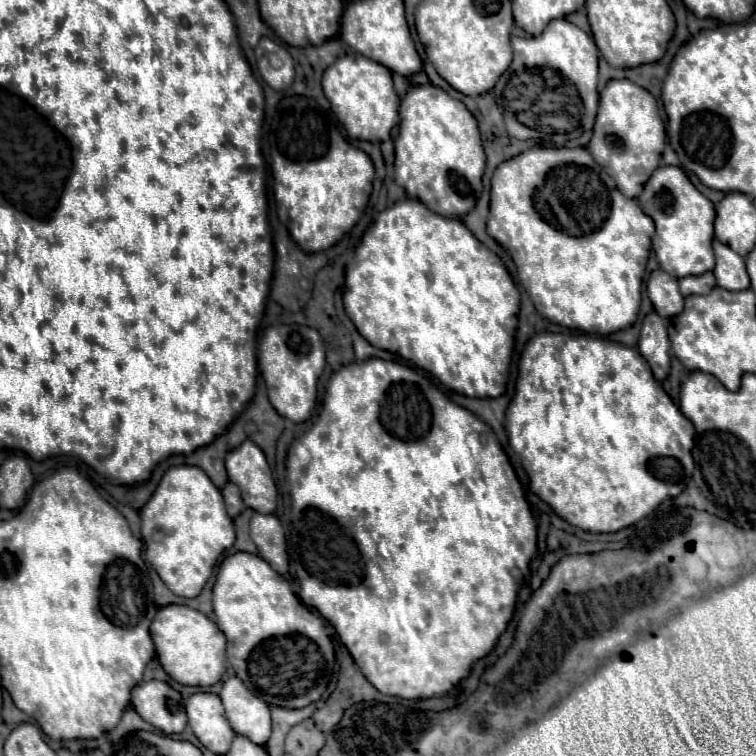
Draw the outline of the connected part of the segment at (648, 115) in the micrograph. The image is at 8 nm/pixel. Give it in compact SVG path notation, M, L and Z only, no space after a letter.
M611 79L601 91L599 111L587 145L593 159L613 177L625 197L639 197L665 149L665 125L655 97L629 79Z

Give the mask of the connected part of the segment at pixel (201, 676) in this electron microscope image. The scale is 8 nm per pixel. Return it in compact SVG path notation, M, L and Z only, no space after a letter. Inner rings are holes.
M185 605L161 607L151 623L151 637L163 669L181 685L215 685L225 673L225 635L201 611Z

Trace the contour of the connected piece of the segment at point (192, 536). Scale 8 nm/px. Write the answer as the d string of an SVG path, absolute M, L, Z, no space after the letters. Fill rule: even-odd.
M195 465L169 467L151 499L141 509L145 559L163 583L181 597L197 597L213 573L217 559L235 543L233 519L225 511L221 491Z

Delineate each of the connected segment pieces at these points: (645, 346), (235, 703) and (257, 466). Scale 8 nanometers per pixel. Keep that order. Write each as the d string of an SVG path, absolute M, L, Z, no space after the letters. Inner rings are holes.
M651 311L645 321L639 335L639 353L649 363L653 375L657 381L663 381L669 373L669 339L667 339L667 327L665 321Z
M237 675L223 683L219 697L233 731L251 739L253 743L265 745L271 735L271 715L267 703L255 699L255 695L243 687L243 681Z
M245 439L225 459L229 481L241 489L243 503L257 513L273 513L277 507L277 487L271 477L265 453Z

